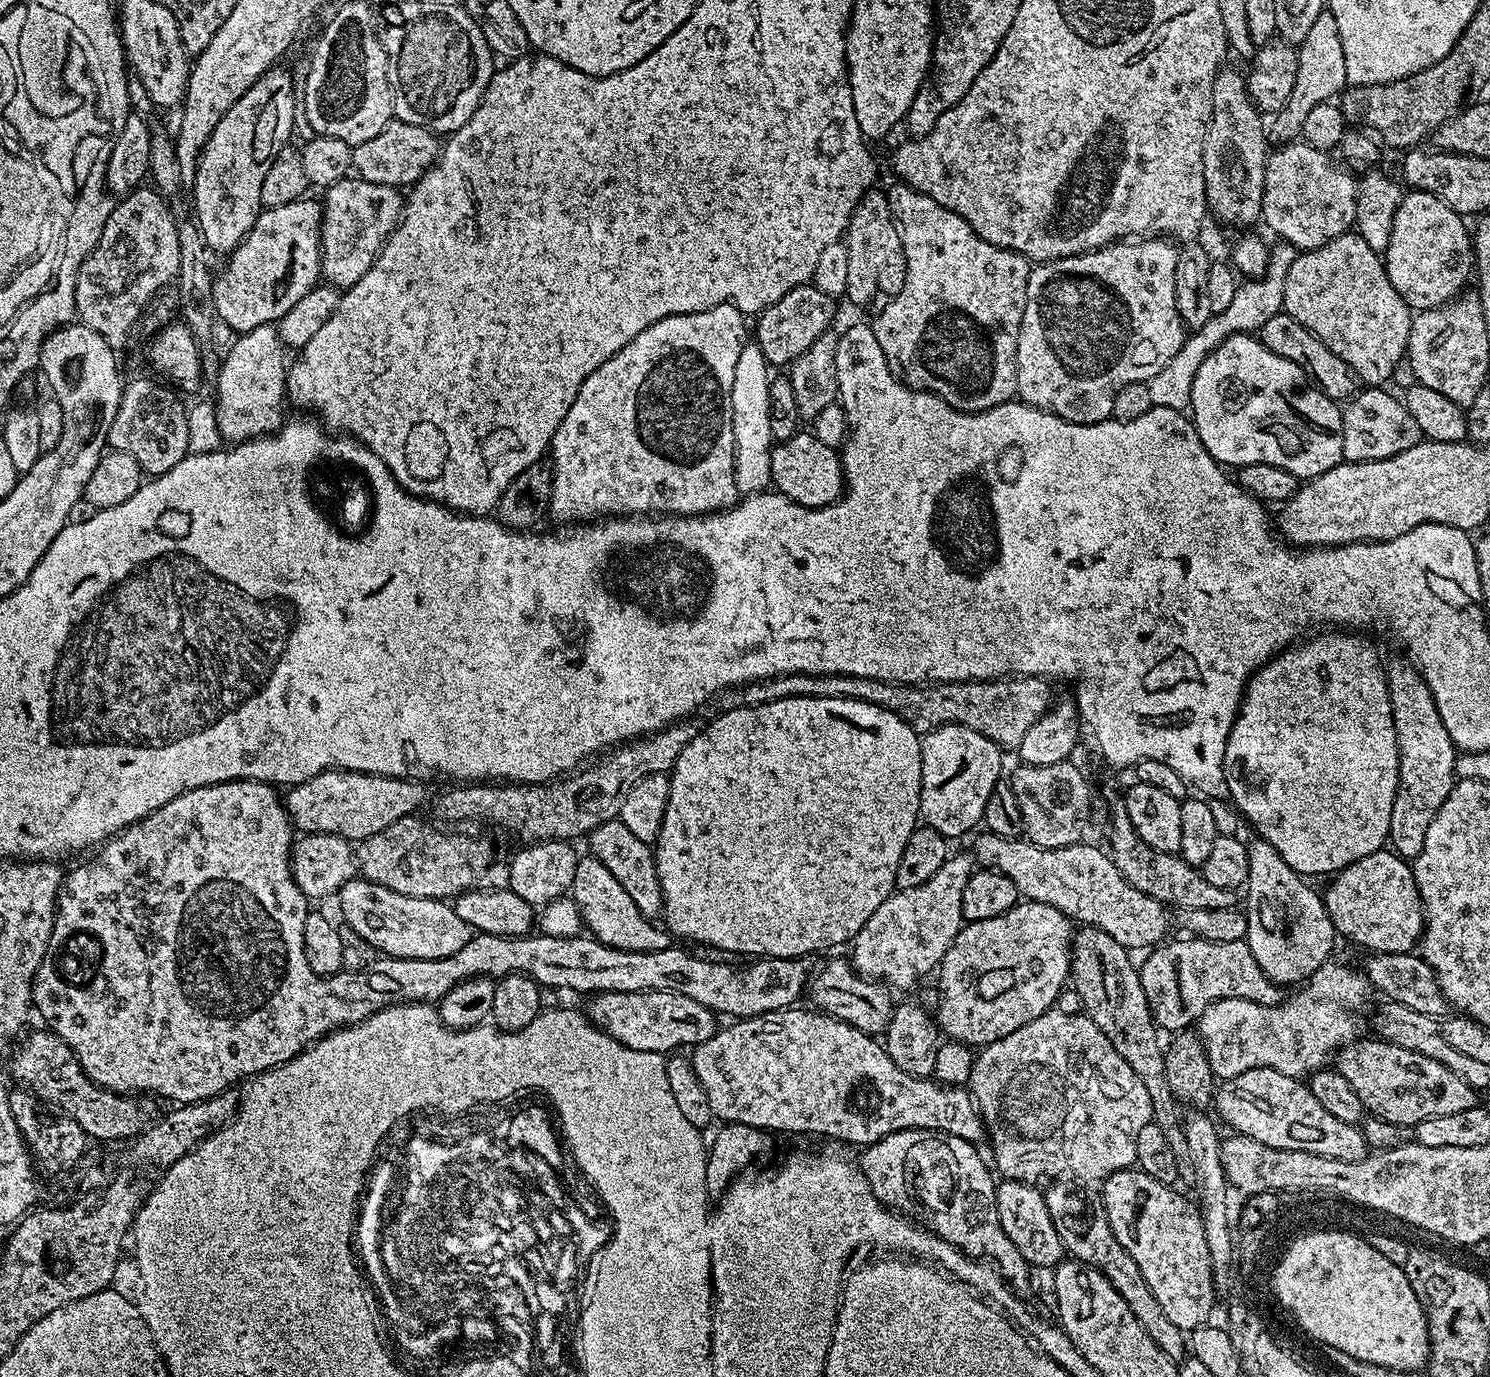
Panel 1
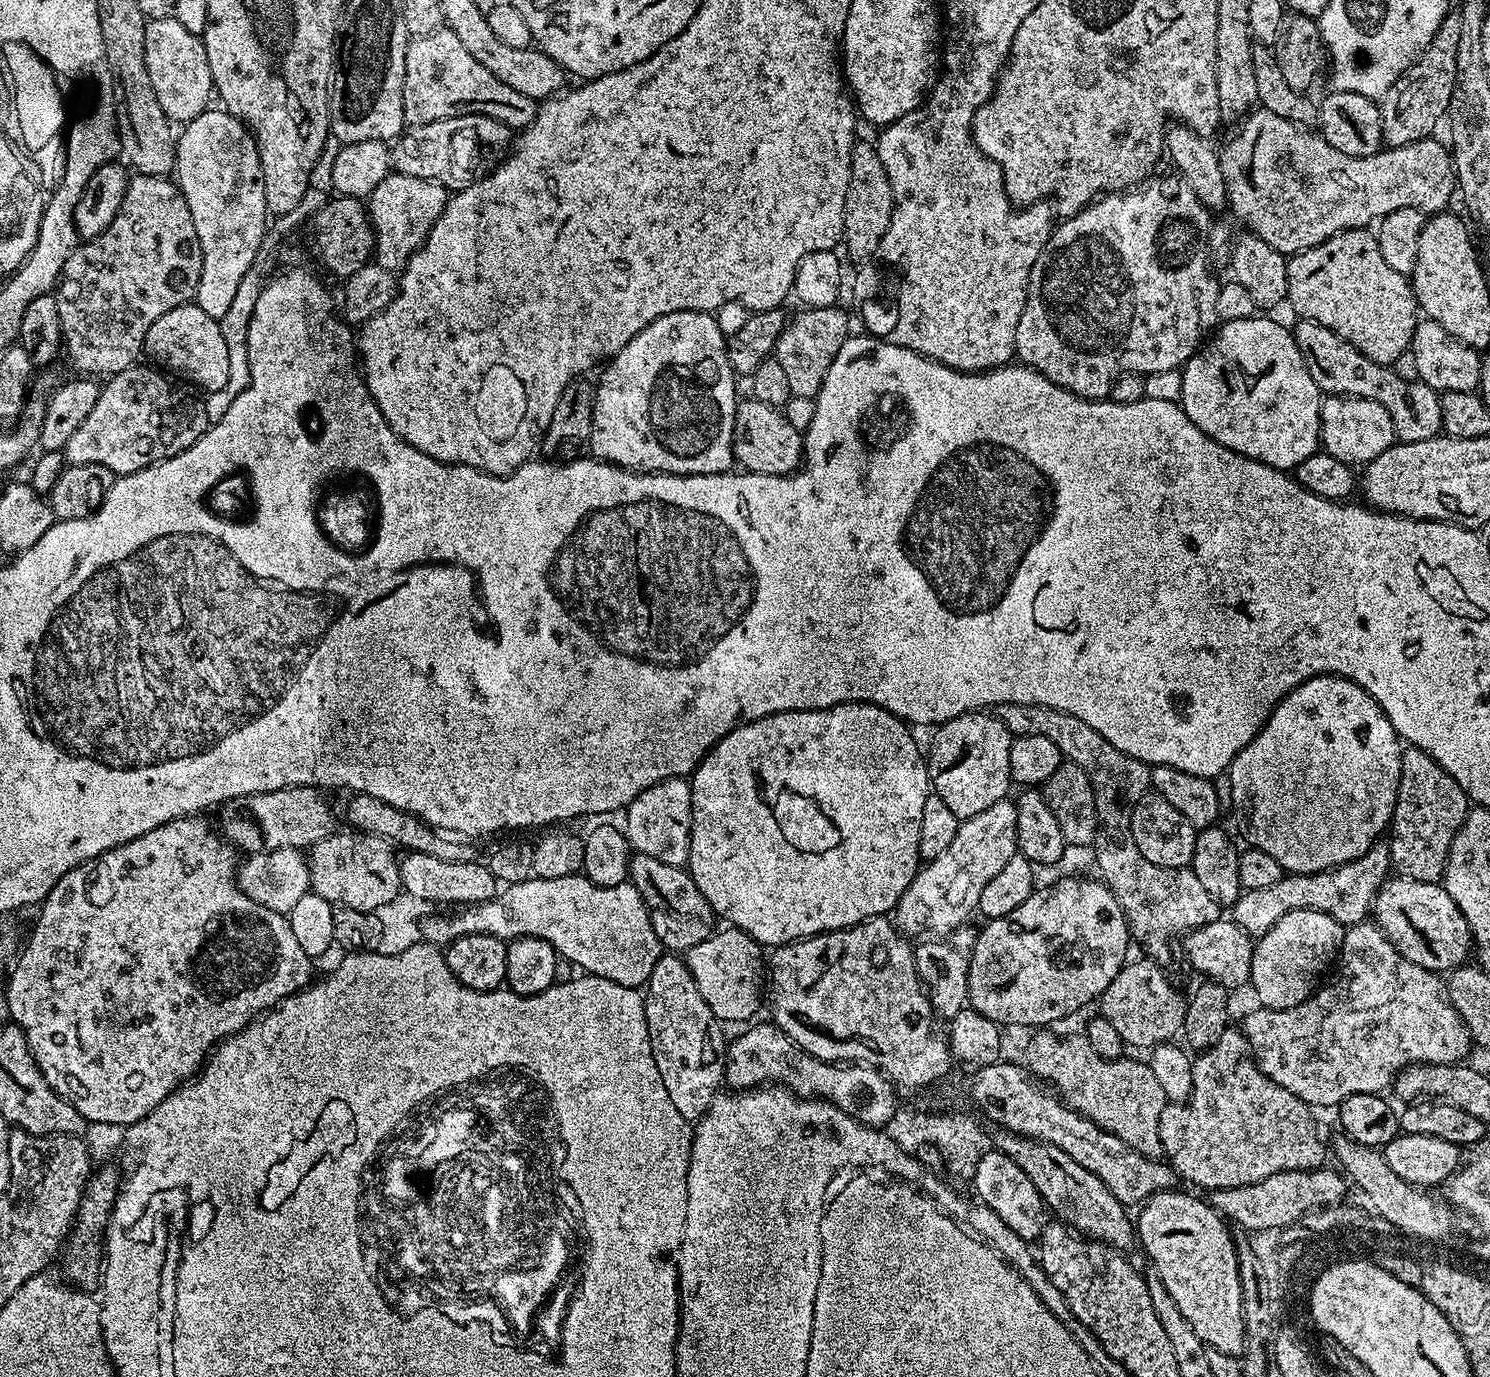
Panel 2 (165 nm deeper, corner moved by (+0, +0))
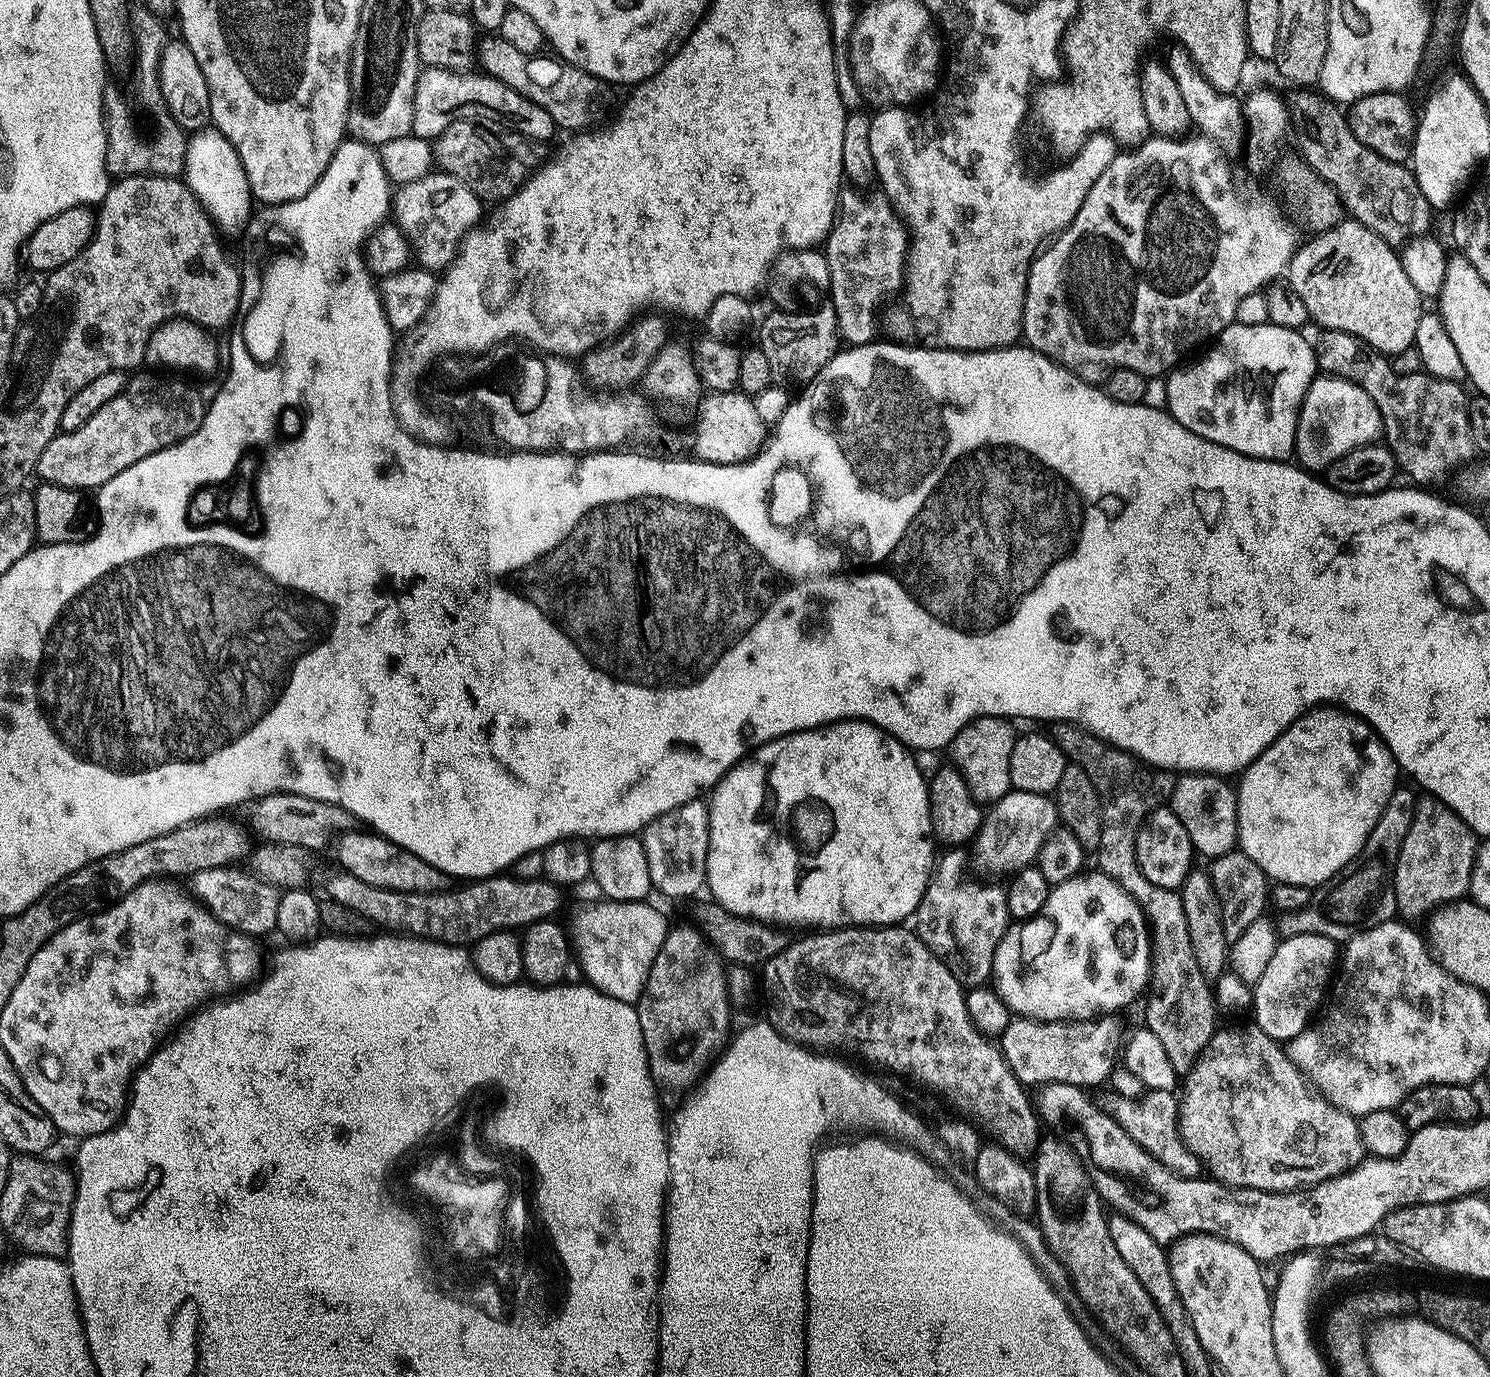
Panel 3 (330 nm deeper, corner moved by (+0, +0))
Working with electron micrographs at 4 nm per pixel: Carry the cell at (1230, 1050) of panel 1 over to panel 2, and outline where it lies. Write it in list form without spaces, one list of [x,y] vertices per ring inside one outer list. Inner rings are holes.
[[[1375,923],[1353,924],[1345,931],[1335,966],[1336,973],[1333,974],[1332,981],[1322,985],[1320,989],[1317,987],[1300,1004],[1290,1006],[1289,1009],[1268,1009],[1256,1006],[1242,1025],[1244,1037],[1248,1039],[1248,1051],[1256,1065],[1262,1070],[1262,1074],[1266,1074],[1266,1078],[1270,1078],[1278,1086],[1290,1090],[1290,1094],[1294,1094],[1304,1104],[1316,1110],[1319,1108],[1335,1109],[1350,1094],[1383,1093],[1385,1091],[1383,1088],[1387,1084],[1389,1087],[1395,1081],[1396,1075],[1408,1064],[1458,1064],[1465,1059],[1464,1055],[1468,1051],[1473,1051],[1472,1036],[1466,1030],[1462,1018],[1456,1013],[1452,1003],[1448,1001],[1445,989],[1442,987],[1441,977],[1435,972],[1402,958],[1402,954],[1398,954],[1396,947],[1385,938],[1382,930],[1376,927]]]

